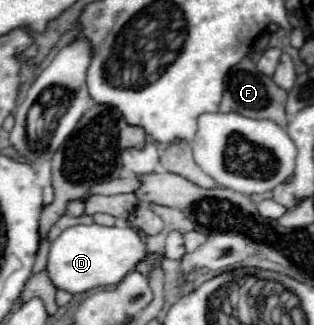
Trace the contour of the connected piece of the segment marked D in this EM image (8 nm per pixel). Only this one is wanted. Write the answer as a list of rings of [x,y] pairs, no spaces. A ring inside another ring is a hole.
[[[101,224],[71,226],[55,242],[51,242],[47,272],[57,288],[79,294],[97,286],[117,286],[131,270],[135,270],[137,264],[145,260],[147,246],[143,236],[127,224],[111,228]]]

